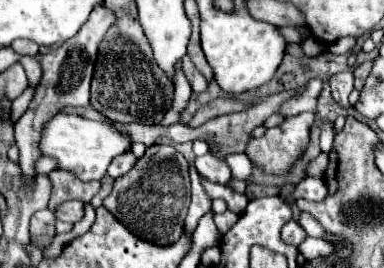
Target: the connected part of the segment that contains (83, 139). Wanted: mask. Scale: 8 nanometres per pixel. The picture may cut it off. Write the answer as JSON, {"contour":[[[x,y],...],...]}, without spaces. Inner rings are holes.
{"contour":[[[58,113],[42,127],[42,137],[40,137],[38,149],[42,155],[56,159],[58,169],[66,169],[72,175],[78,175],[78,179],[82,179],[82,181],[96,181],[96,179],[102,179],[112,157],[124,153],[128,147],[130,147],[130,141],[106,123],[90,121],[90,119],[84,119],[78,115]]]}

